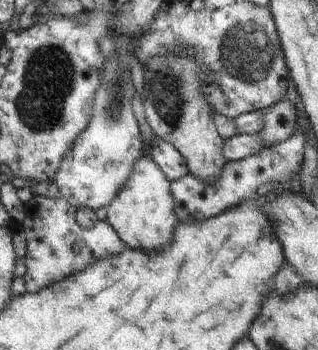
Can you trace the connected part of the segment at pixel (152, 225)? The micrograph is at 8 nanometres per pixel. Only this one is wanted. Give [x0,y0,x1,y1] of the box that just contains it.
[101,154,180,252]

